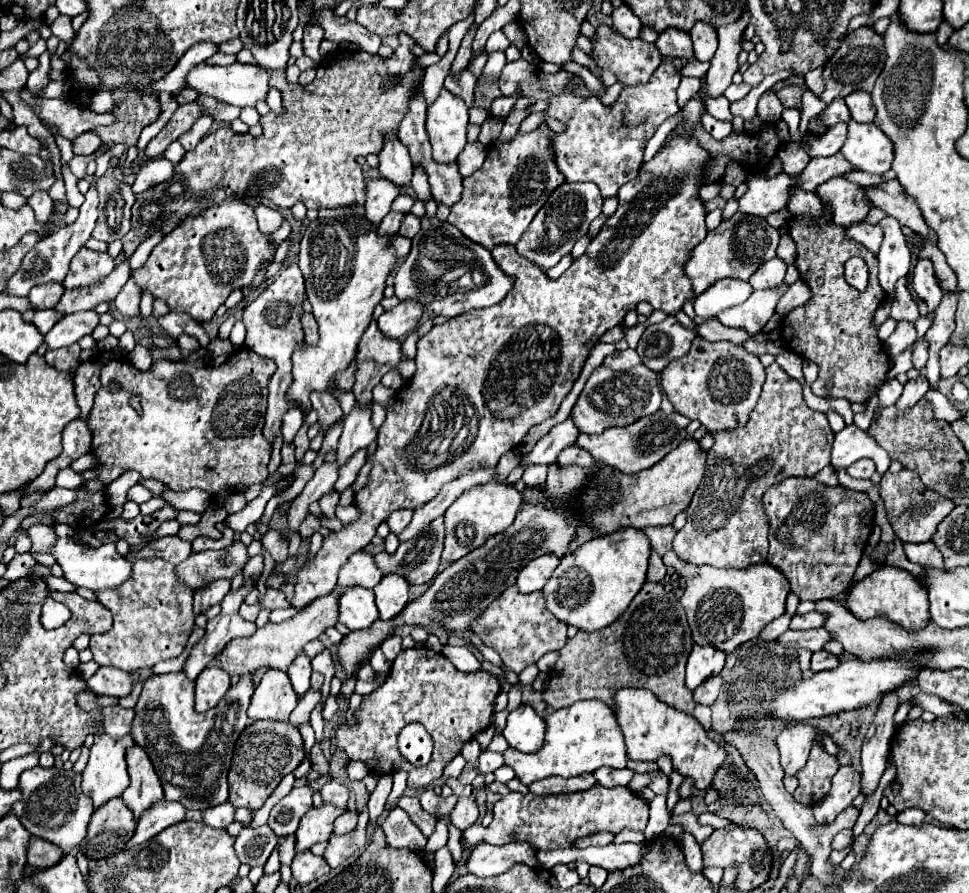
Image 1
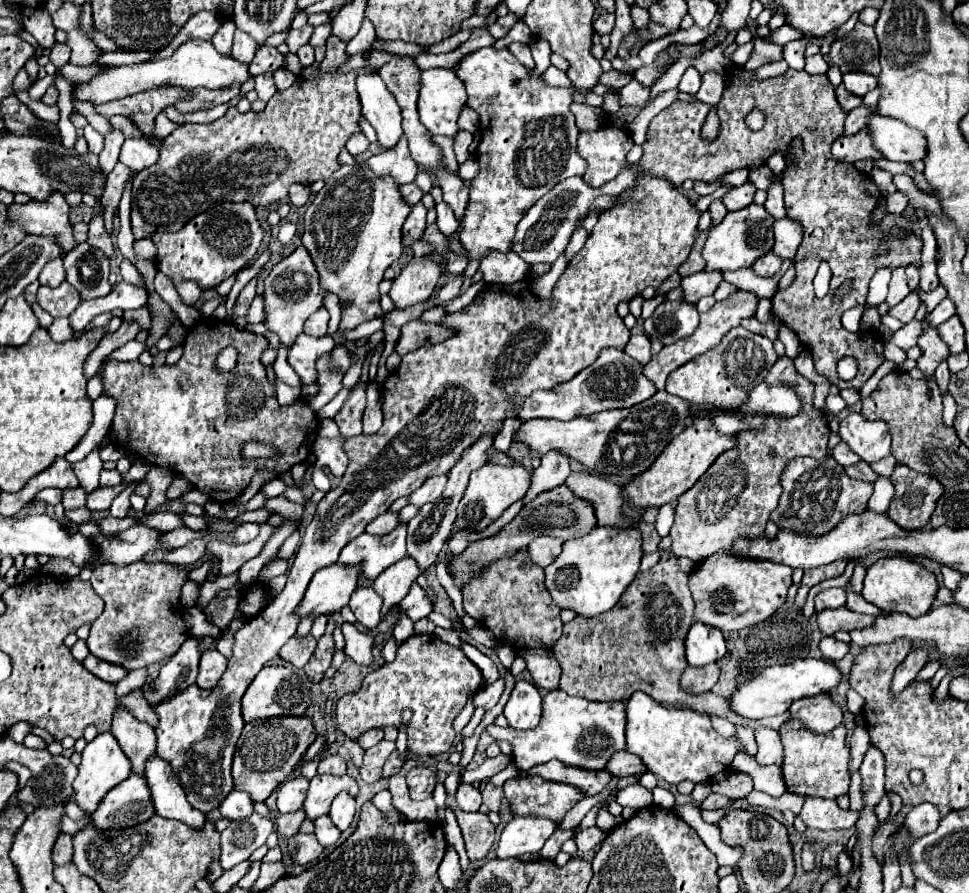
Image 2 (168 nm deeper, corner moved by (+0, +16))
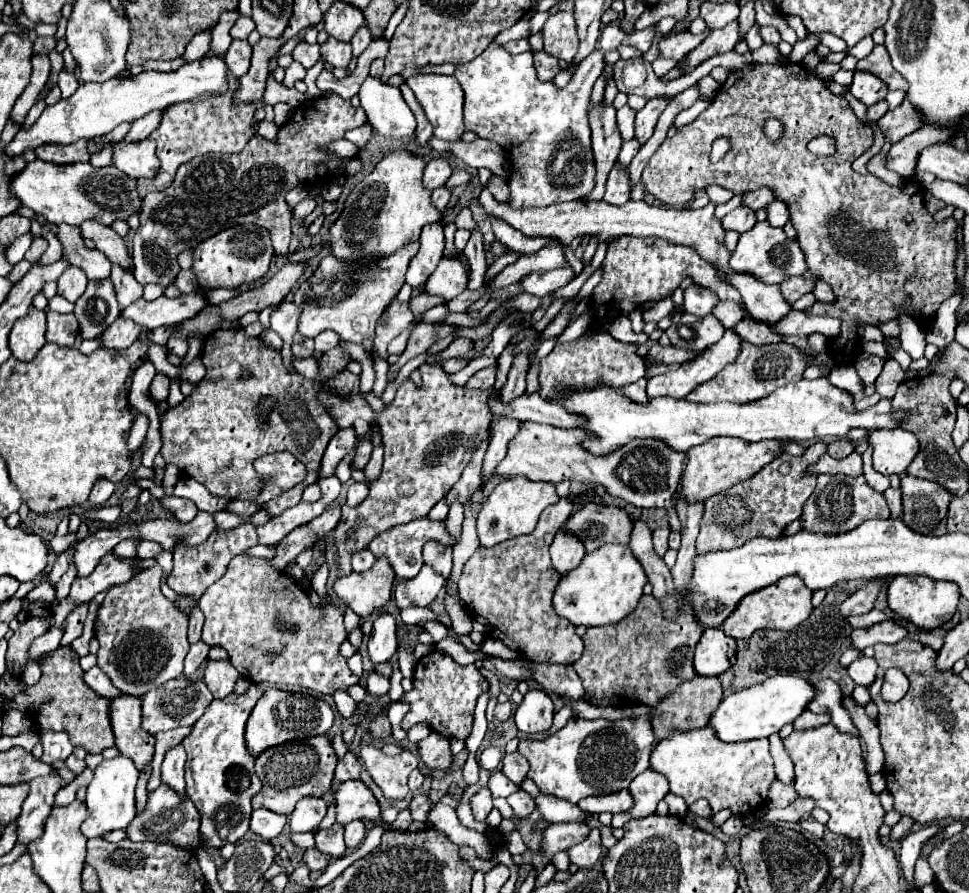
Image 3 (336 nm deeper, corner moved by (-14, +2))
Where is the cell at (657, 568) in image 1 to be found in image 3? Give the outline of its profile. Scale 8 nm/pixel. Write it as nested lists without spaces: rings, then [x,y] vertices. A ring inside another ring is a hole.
[[[657,528],[653,532],[653,544],[655,544],[655,552],[659,556],[663,556],[667,552],[667,538],[669,538],[669,528]]]

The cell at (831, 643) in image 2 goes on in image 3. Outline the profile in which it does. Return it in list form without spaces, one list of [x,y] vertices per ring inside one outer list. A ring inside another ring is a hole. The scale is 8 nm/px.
[[[865,656],[857,658],[847,668],[847,674],[855,680],[855,684],[861,684],[861,686],[869,686],[869,682],[875,680],[875,672],[877,672],[877,662]]]

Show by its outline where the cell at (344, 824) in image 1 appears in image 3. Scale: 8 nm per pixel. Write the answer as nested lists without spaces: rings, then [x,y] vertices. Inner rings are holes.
[[[351,820],[345,824],[345,844],[349,848],[357,848],[365,838],[365,824],[363,820]]]

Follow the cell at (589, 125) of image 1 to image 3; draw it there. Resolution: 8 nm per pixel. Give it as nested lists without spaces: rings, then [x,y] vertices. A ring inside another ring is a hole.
[[[615,162],[607,176],[607,186],[605,186],[605,196],[603,200],[613,206],[623,206],[629,200],[631,188],[629,188],[629,168],[621,166]]]

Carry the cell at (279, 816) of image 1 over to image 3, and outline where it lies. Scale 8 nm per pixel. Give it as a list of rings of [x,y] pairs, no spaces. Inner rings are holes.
[[[307,796],[297,804],[293,814],[289,816],[289,826],[293,832],[315,832],[325,812],[327,812],[327,804],[323,798]]]

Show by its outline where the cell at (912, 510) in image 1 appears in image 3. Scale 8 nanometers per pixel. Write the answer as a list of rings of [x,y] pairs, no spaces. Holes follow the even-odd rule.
[[[915,476],[901,478],[903,492],[903,522],[919,532],[929,534],[945,518],[951,494],[937,482],[921,480]]]

